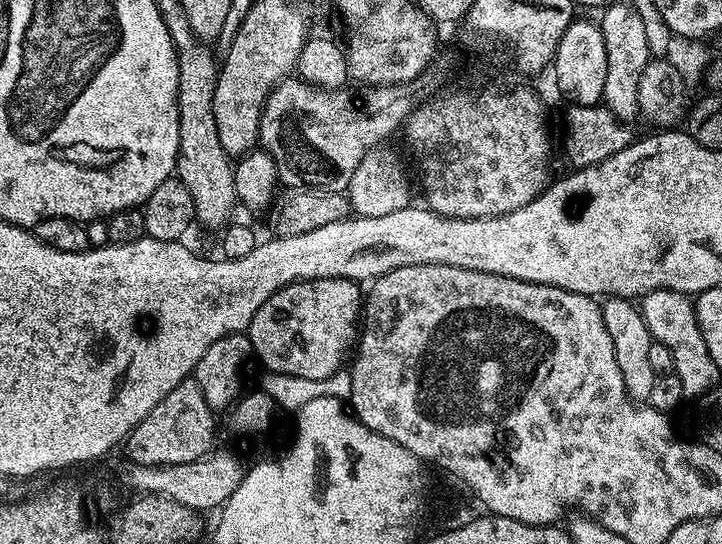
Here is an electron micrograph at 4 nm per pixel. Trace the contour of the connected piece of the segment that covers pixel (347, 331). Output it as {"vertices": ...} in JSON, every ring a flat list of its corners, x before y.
{"vertices":[[322,278,321,280,297,280,278,290,254,314,246,330,252,344,255,359,265,365,267,371,278,374,294,374,298,378,324,380,341,371,344,355,353,351,358,340,358,325,362,320,362,288,355,280]]}

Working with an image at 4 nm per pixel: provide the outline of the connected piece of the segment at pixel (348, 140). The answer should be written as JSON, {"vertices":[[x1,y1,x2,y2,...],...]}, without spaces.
{"vertices":[[286,78,273,88,266,98,260,115,259,147,274,158,276,175,281,185,292,190,319,190,321,192,344,192,358,164,371,149,391,132,399,133,414,107,413,89,408,86,368,86,356,101,347,96,347,91,319,88,299,78]]}

